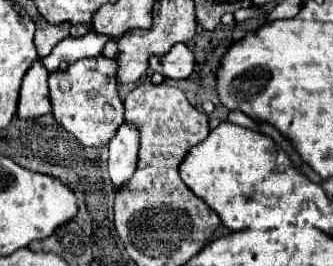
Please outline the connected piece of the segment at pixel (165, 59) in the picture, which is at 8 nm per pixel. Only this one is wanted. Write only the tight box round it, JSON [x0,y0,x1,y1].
[150,44,194,80]

